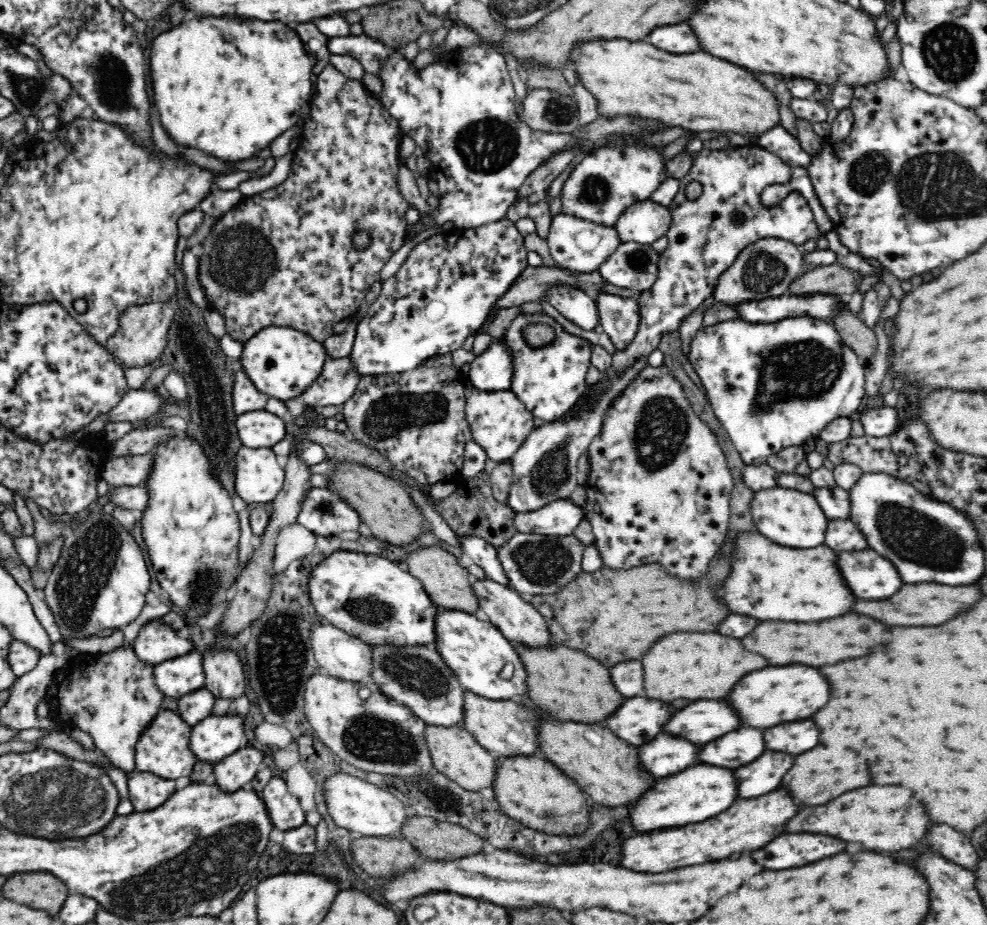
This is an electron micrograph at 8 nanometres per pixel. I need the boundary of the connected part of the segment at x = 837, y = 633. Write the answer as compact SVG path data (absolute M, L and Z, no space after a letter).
M852 612L852 614L840 616L840 618L812 622L812 624L762 622L742 642L750 652L766 656L770 660L770 664L774 664L774 666L796 662L796 664L806 664L806 666L818 668L822 664L836 664L846 658L856 658L856 656L868 654L876 644L886 642L884 640L886 630L888 628L884 624L880 624L878 620Z

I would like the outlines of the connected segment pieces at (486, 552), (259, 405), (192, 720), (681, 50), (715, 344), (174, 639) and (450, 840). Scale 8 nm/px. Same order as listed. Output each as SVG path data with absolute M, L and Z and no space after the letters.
M458 536L458 539L460 539L461 554L468 555L474 563L483 568L486 578L510 586L510 579L496 555L496 548L476 536Z
M243 370L234 372L232 404L237 415L264 409L269 396L260 392Z
M200 688L178 699L177 712L190 726L213 714L216 698L210 690Z
M688 24L662 26L662 28L654 30L646 40L652 42L656 48L662 48L672 54L692 54L698 50L704 50L704 48L700 48L700 44L694 38L692 28Z
M788 316L784 320L770 324L751 323L740 318L726 320L712 326L706 326L696 334L690 343L687 358L692 364L700 382L702 382L703 393L708 399L711 409L714 411L718 422L726 429L734 448L740 453L744 464L748 466L760 466L766 464L766 460L788 446L801 446L808 440L818 439L818 434L832 422L834 418L848 417L852 412L860 411L866 401L866 376L864 366L858 362L858 356L854 349L844 344L840 333L832 324L826 320L820 320L812 316Z
M158 618L151 619L142 626L133 640L132 648L141 661L154 666L190 653L193 643L182 639L176 629Z
M410 814L400 828L402 838L408 839L423 858L456 860L482 852L484 840L464 830L458 824L438 822L431 817Z

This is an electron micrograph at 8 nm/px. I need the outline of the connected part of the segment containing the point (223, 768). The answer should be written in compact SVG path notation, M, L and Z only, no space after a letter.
M247 747L213 765L214 782L226 793L236 792L255 778L266 757L254 747Z

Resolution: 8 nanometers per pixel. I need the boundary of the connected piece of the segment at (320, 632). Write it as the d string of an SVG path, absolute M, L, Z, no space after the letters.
M323 621L312 624L311 627L310 640L316 662L320 668L326 670L329 676L352 682L365 682L371 679L372 649L370 649L370 645Z

